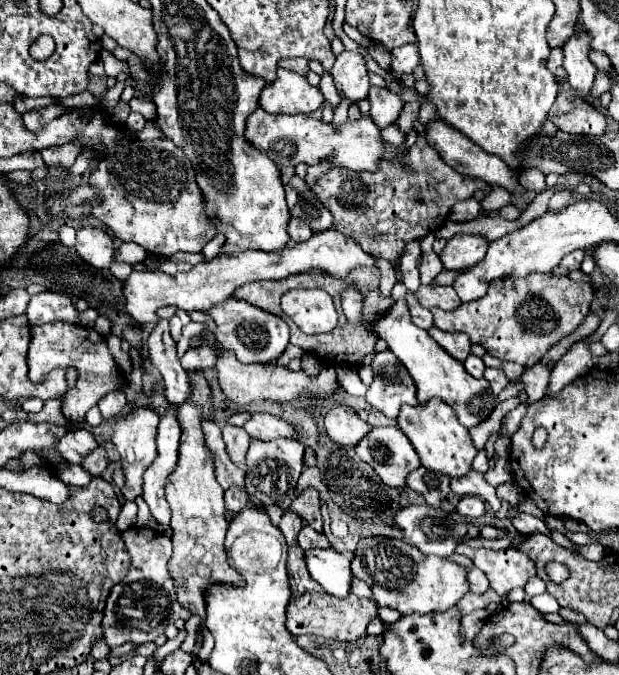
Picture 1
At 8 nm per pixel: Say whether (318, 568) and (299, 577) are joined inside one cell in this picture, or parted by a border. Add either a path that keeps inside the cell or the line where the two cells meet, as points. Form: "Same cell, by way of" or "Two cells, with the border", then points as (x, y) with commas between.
Two cells, with the border (304, 551), (307, 570), (311, 578), (316, 583), (319, 583), (320, 587), (324, 588), (324, 591), (336, 596), (336, 599), (346, 599), (351, 593)

